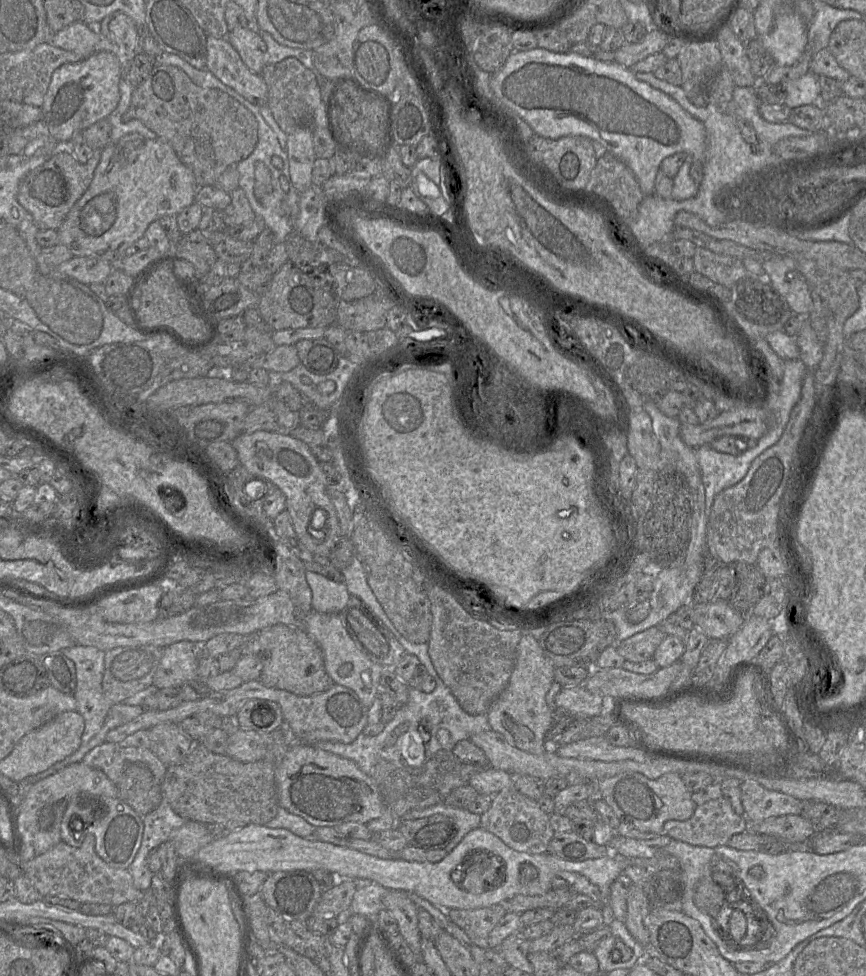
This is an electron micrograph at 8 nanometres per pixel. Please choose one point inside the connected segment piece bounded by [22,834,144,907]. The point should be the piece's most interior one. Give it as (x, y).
(78, 873)

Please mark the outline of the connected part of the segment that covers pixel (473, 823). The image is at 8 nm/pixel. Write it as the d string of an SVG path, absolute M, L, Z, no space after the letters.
M443 802L424 809L415 809L407 812L401 818L397 818L397 826L400 820L425 818L435 814L449 817L456 825L456 835L445 847L445 850L449 850L449 853L459 844L468 832L480 827L481 815L472 813L465 808L449 806Z

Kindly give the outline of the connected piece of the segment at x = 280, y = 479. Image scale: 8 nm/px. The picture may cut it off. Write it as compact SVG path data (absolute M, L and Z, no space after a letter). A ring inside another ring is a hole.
M288 431L240 433L231 444L237 452L240 465L250 473L266 478L283 492L293 528L305 547L313 554L328 557L342 532L336 509L326 492L325 475L309 447L303 441L290 436ZM316 509L327 513L327 532L320 540L314 539L308 533L308 524Z

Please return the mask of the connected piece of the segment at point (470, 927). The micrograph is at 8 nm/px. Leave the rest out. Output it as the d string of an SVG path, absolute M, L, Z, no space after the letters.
M496 904L489 907L477 909L451 909L447 912L450 921L460 927L471 941L482 949L489 949L488 936L500 919L507 913L504 904Z

